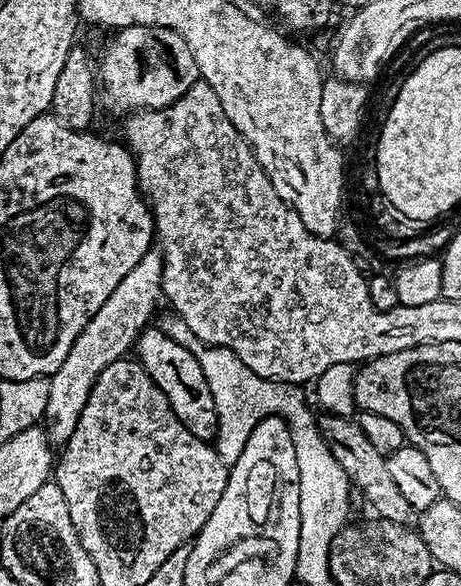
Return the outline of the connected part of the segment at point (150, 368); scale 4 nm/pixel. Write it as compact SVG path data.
M148 326L141 332L134 345L134 356L146 374L150 374L154 386L162 390L178 422L182 422L194 438L211 441L218 426L218 410L214 406L214 394L210 394L206 374L202 374L202 366L198 366L198 358L194 358L186 346L174 342L174 338L166 335L159 326Z

